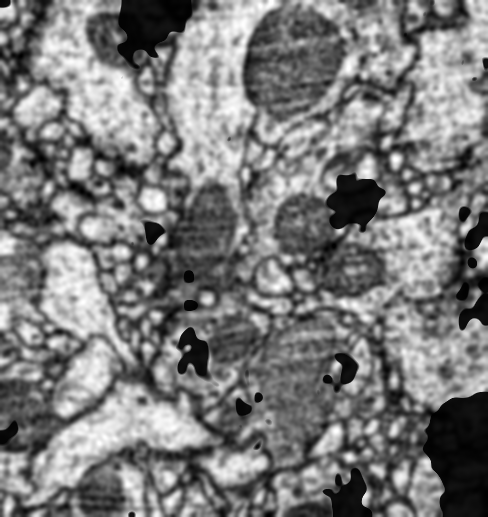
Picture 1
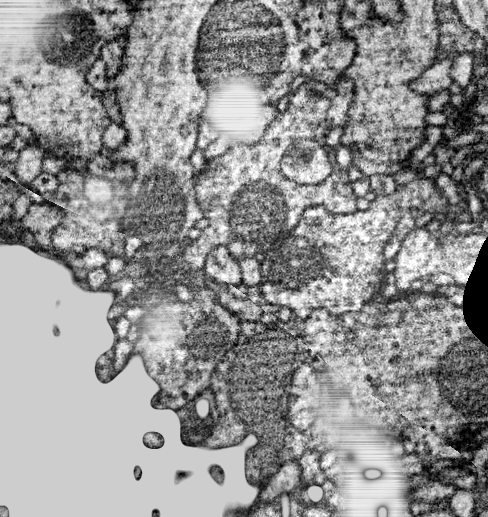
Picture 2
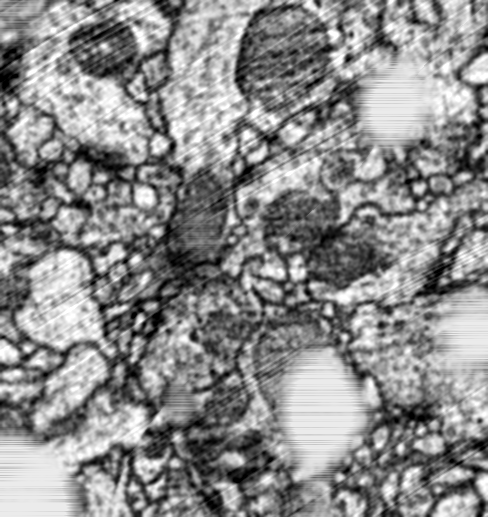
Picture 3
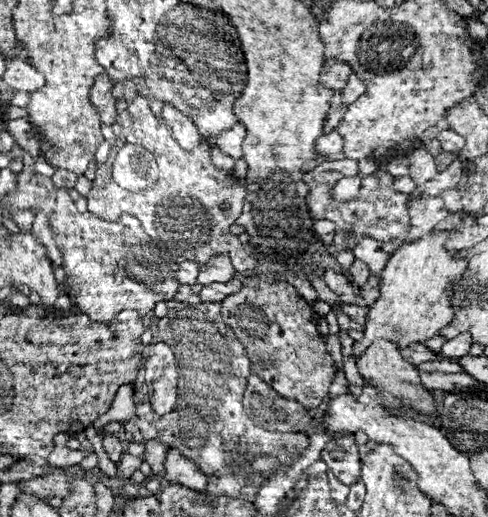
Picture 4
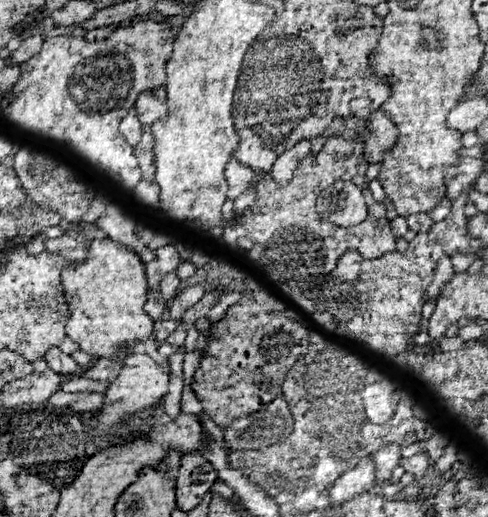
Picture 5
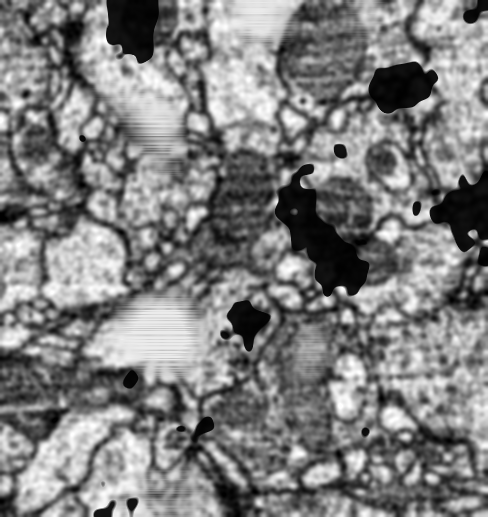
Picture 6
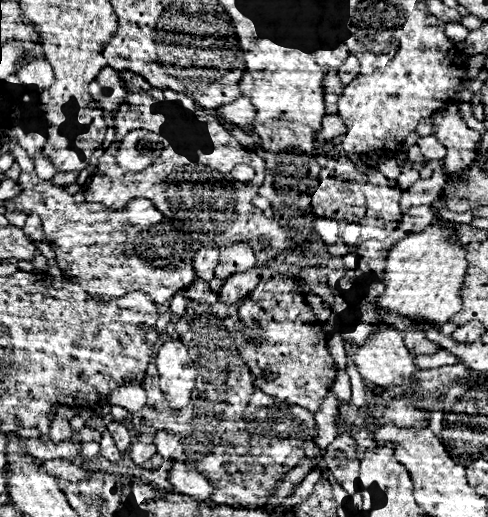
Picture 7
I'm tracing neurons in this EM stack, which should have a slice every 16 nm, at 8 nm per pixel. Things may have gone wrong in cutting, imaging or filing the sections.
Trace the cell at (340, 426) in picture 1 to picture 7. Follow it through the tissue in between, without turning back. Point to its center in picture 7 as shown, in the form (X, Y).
(187, 481)

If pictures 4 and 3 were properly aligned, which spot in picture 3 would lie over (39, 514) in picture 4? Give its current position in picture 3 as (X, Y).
(453, 503)

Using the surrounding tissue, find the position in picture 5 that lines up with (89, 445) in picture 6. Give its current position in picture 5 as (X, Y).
(113, 491)

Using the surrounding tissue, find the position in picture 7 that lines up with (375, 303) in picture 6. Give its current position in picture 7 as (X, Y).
(152, 289)

